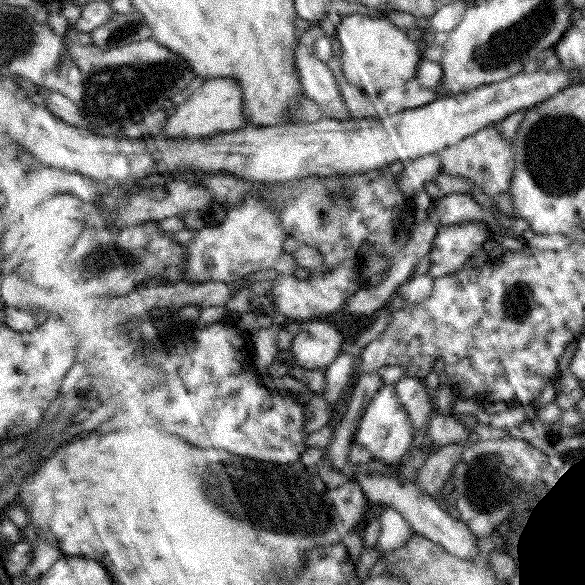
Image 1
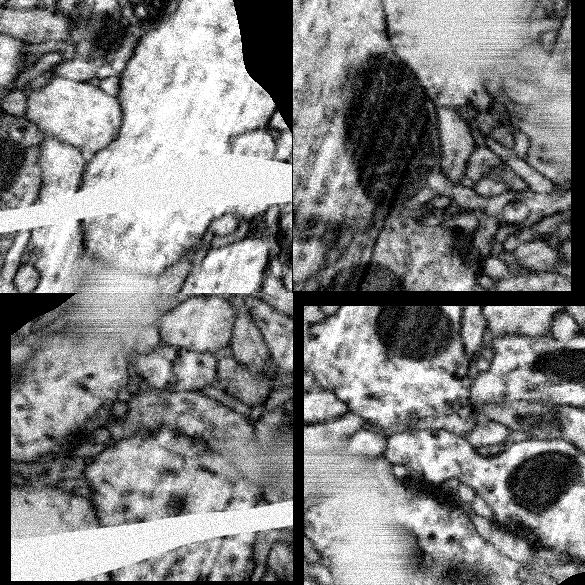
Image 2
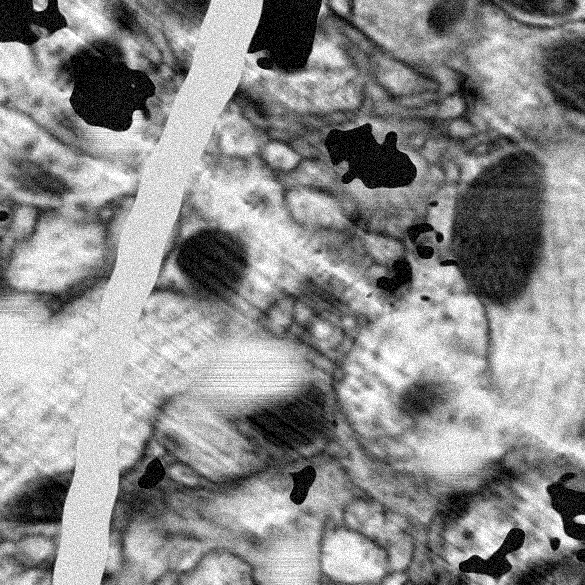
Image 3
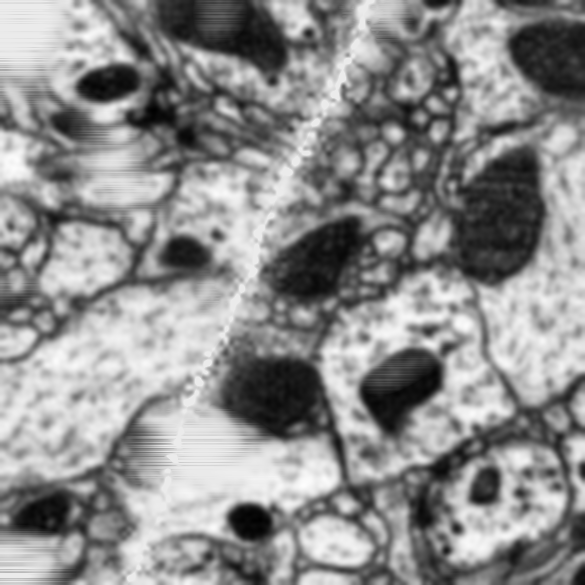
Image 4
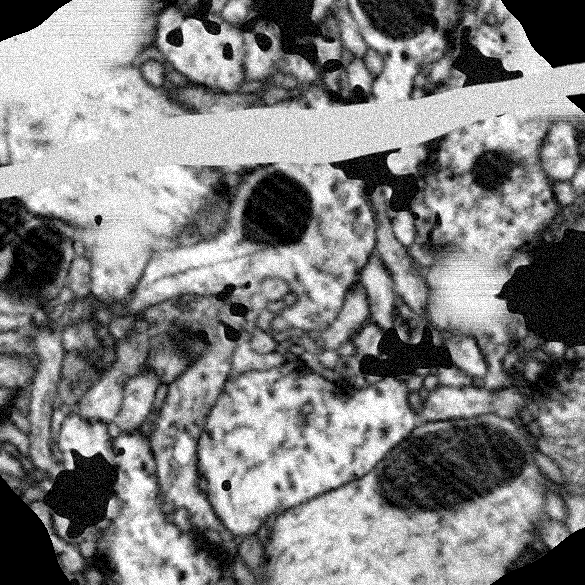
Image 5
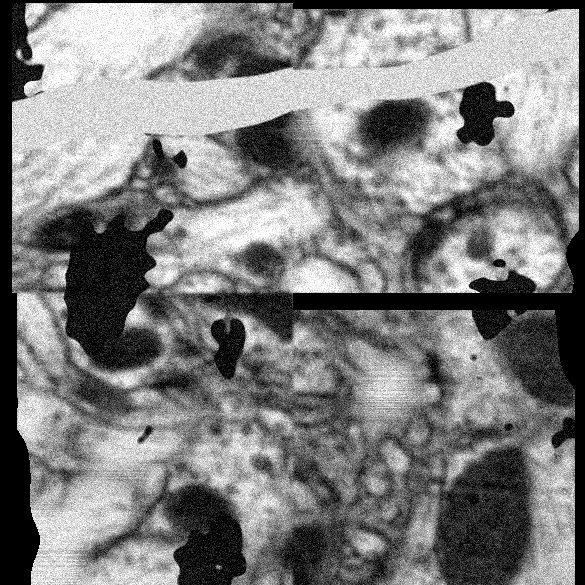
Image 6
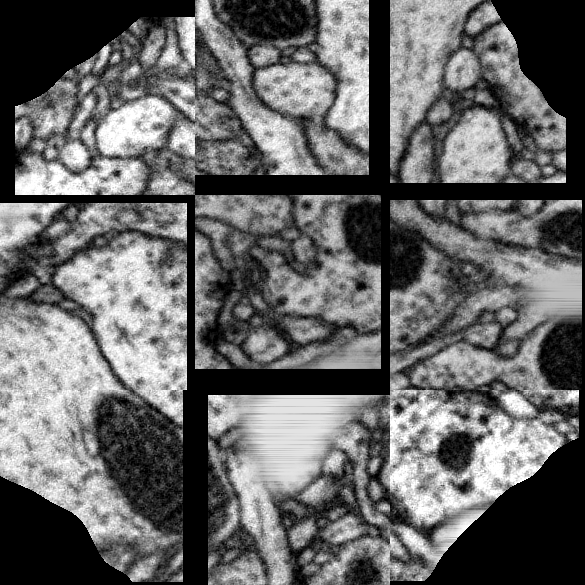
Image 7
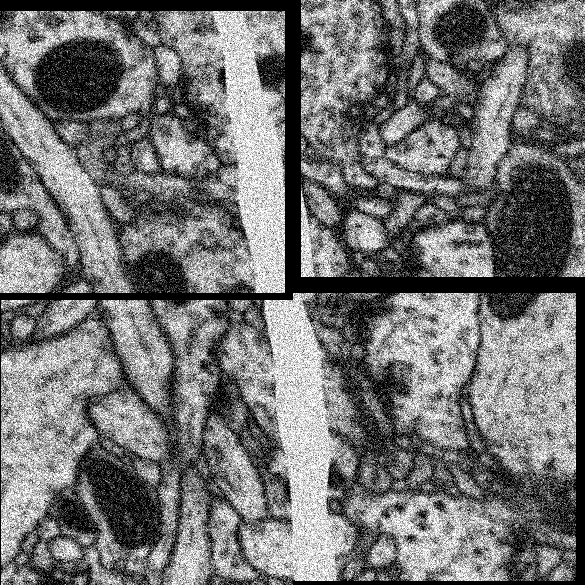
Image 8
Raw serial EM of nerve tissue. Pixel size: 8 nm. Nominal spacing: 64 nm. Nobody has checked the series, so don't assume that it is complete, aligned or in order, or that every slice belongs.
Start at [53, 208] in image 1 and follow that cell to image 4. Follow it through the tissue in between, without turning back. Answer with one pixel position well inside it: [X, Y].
[328, 540]

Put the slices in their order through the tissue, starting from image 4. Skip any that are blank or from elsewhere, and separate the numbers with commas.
4, 6, 3, 2, 5, 7, 8, 1

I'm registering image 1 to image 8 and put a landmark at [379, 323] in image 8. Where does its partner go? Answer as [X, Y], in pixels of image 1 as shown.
[234, 343]

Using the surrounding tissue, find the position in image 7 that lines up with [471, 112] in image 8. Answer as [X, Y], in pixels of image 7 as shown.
[288, 523]

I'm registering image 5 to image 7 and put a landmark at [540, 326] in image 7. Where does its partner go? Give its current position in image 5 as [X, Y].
[362, 27]

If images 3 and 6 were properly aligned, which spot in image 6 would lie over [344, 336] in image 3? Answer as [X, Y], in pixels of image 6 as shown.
[311, 26]

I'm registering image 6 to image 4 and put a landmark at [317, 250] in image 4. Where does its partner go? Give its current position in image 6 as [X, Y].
[298, 546]

